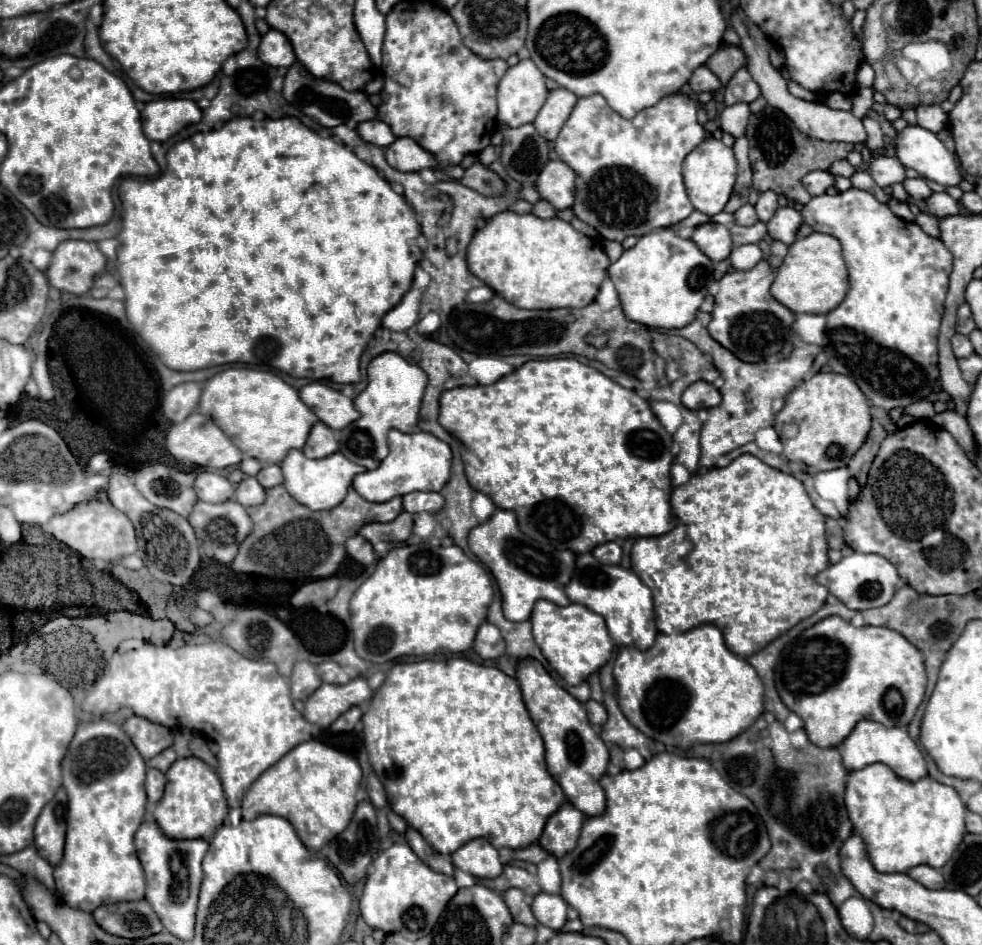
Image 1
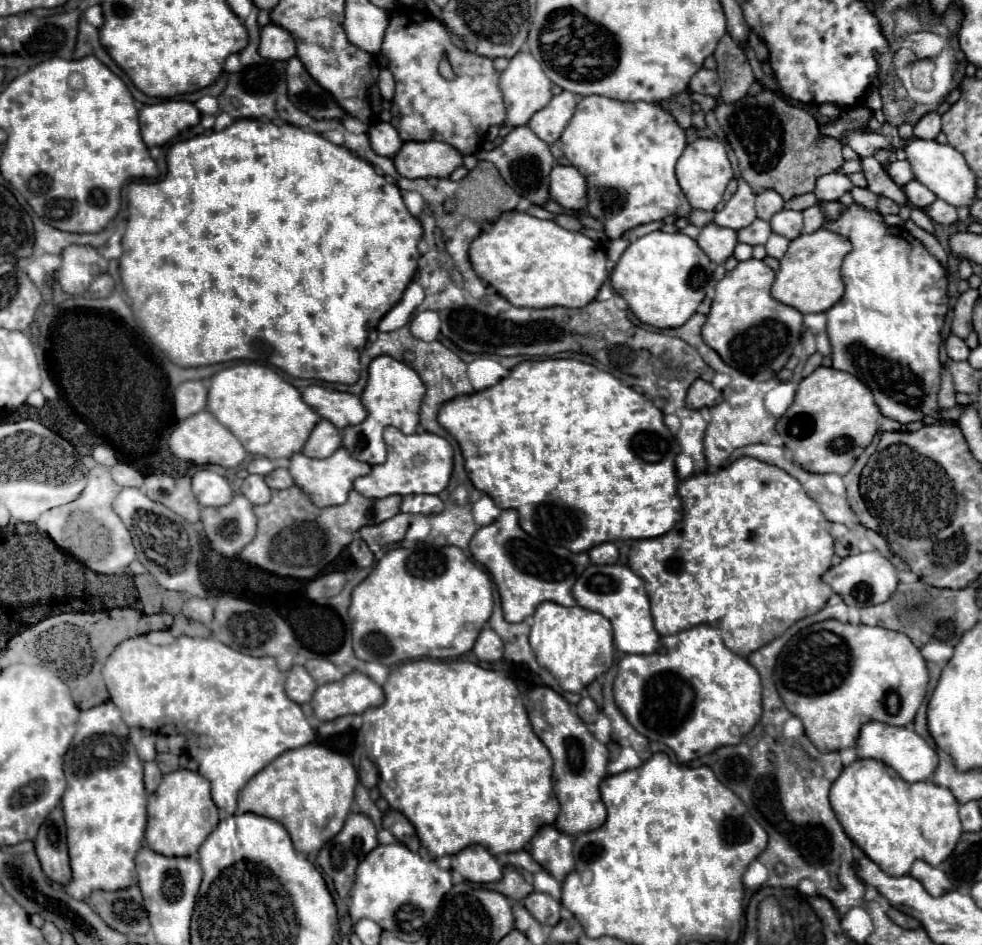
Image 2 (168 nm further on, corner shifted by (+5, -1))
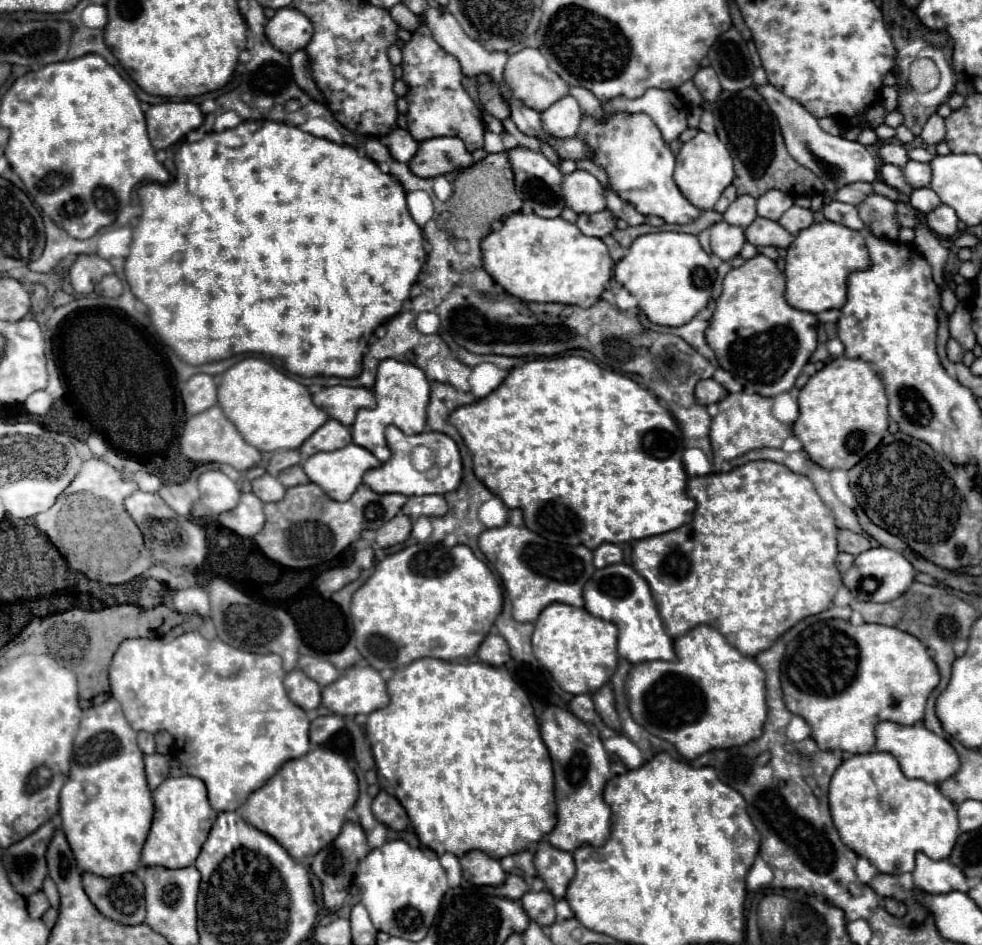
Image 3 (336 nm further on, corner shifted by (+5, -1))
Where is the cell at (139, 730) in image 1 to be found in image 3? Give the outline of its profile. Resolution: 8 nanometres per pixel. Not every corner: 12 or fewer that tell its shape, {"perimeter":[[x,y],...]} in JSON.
{"perimeter":[[139,732],[139,748],[143,754],[155,752],[155,738]]}

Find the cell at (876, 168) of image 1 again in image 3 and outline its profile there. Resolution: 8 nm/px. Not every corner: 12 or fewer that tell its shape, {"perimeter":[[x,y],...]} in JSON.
{"perimeter":[[909,162],[903,174],[913,188],[931,182],[929,164]]}

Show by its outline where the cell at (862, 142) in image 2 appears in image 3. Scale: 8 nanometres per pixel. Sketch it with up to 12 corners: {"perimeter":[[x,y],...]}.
{"perimeter":[[899,142],[879,146],[885,164],[903,168],[909,162],[907,148]]}

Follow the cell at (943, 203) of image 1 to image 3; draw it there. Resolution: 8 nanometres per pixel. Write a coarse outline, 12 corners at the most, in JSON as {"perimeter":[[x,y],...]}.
{"perimeter":[[941,204],[925,216],[939,238],[957,234],[955,210]]}

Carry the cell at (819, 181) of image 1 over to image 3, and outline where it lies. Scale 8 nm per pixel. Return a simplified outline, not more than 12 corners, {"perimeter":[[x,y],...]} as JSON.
{"perimeter":[[855,182],[841,188],[835,200],[859,206],[871,194],[873,184]]}

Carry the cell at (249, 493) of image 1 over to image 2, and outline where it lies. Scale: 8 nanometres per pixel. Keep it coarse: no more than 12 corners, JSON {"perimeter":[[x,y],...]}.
{"perimeter":[[257,474],[241,484],[241,494],[251,504],[267,504],[271,488]]}

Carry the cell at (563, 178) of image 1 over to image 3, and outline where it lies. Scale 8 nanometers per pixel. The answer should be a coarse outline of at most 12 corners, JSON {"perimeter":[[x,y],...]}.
{"perimeter":[[593,174],[565,176],[565,204],[577,214],[607,208],[605,188]]}

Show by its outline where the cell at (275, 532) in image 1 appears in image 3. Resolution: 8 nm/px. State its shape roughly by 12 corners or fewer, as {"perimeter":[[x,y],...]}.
{"perimeter":[[317,484],[265,504],[257,546],[289,568],[333,560],[407,502],[361,484],[335,502]]}

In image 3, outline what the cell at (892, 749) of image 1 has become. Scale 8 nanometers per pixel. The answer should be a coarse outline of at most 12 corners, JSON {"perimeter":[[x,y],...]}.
{"perimeter":[[879,722],[877,750],[907,778],[939,784],[959,770],[945,738],[923,724]]}

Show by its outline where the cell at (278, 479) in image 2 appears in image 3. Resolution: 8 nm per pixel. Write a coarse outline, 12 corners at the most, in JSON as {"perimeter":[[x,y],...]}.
{"perimeter":[[301,466],[287,468],[277,476],[283,486],[309,484]]}

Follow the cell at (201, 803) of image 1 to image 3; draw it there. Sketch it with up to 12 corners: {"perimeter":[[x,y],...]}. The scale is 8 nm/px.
{"perimeter":[[167,778],[143,866],[195,864],[217,812],[203,780]]}

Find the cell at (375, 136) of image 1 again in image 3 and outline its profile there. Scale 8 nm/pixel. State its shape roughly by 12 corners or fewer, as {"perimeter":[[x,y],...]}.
{"perimeter":[[403,128],[387,134],[393,158],[409,162],[419,142]]}

